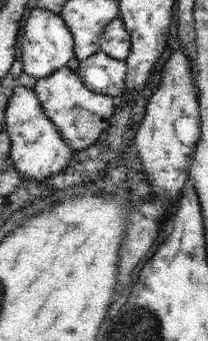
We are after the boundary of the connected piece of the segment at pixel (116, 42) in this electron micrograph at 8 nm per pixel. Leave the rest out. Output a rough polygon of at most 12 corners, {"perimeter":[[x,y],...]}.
{"perimeter":[[121,16],[102,31],[100,50],[117,60],[131,53]]}

